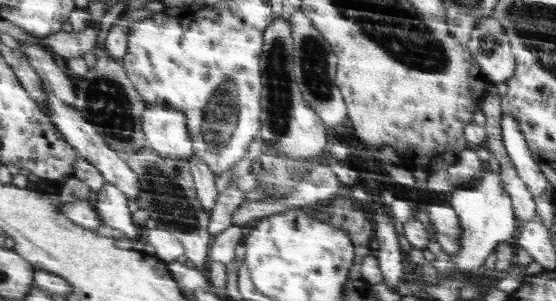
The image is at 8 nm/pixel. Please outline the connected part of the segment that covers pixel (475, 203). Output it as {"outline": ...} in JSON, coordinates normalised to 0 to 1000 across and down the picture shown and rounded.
{"outline":[[[878,551],[858,601],[818,635],[820,641],[806,641],[813,654],[806,671],[827,724],[833,781],[831,827],[813,844],[811,864],[826,900],[867,900],[871,867],[890,824],[924,794],[932,771],[932,734],[917,651],[903,621],[899,578],[887,575]]]}

